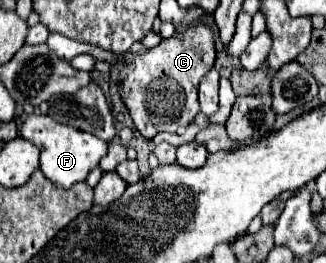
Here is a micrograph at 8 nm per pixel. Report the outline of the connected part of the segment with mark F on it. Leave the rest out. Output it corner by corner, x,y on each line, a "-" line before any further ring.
28,115
28,119
22,123
20,133
24,139
32,141
38,149
40,149
40,169
42,173
54,183
60,185
64,189
72,187
78,181
84,181
90,173
90,169
94,169
100,161
100,157
106,153
106,143
94,135
90,135
88,131
78,131
76,127
70,125
62,125
54,119
50,119
48,115

